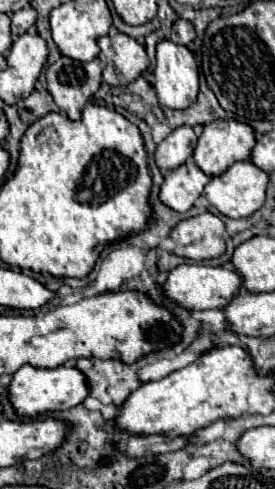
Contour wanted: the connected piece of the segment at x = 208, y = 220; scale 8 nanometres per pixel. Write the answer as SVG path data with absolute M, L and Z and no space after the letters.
M206 211L180 221L170 237L178 243L174 249L176 255L198 261L220 257L226 251L228 231L220 215Z

